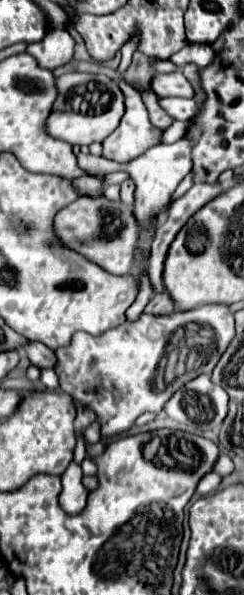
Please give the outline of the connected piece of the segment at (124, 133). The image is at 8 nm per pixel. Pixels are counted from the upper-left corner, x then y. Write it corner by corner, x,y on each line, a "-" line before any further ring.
120,79
118,87
124,93
126,113
116,131
104,139
104,157
126,163
142,155
146,149
158,145
162,131
150,123
148,109
140,93
124,79

